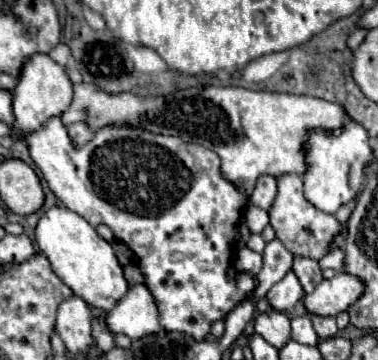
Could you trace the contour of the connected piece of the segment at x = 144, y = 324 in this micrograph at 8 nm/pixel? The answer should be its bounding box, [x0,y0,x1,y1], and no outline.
[105,285,159,339]

